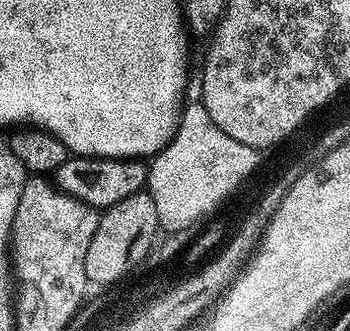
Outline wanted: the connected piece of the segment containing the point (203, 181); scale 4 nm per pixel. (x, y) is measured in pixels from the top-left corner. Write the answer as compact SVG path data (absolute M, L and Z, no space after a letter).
M200 103L186 104L181 110L181 122L177 124L175 135L163 148L148 162L147 191L155 204L157 224L166 234L179 230L189 221L197 219L205 210L214 209L216 203L221 202L221 197L233 188L241 177L248 173L254 163L254 153L245 146L237 145L237 140L231 135L219 131L215 123L211 123L211 115L207 115L207 107Z

